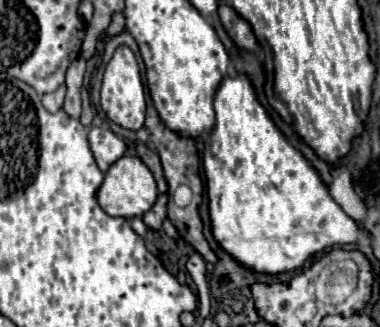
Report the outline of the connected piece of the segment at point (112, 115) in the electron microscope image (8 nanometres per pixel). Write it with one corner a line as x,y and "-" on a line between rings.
118,47
114,57
110,59
110,63
106,65
106,73
104,73
104,81
102,81
102,109
108,115
110,121
114,121
116,125
124,127
124,129
140,129
144,123
144,109
146,109
146,101
144,101
144,87
142,87
142,79
140,79
140,69
136,63
134,53
128,47

